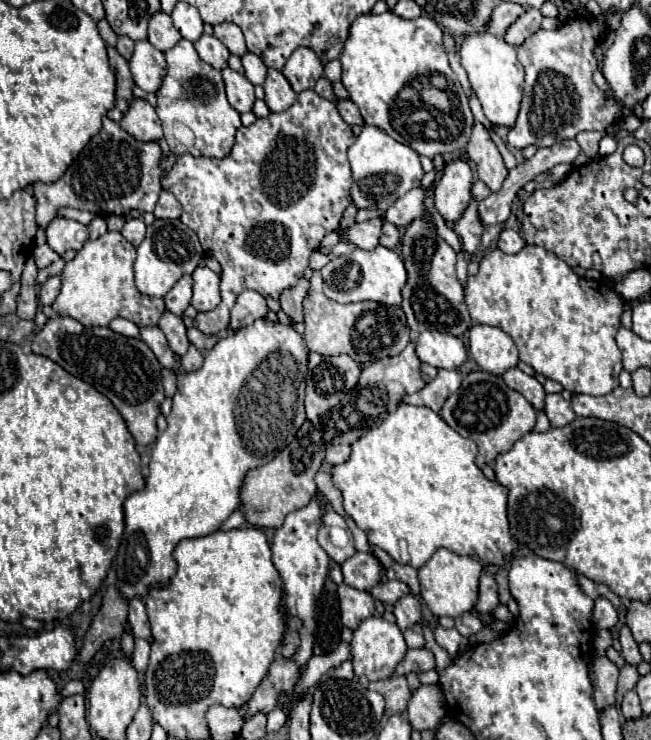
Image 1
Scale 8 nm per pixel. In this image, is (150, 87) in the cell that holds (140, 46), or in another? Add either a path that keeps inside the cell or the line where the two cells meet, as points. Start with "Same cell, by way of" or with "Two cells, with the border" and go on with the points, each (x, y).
Same cell, by way of (145, 83)

